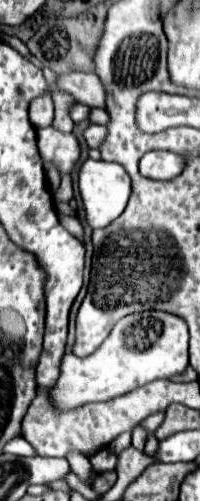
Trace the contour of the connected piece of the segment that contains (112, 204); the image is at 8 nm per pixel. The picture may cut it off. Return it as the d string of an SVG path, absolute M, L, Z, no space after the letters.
M87 160L79 172L79 190L81 190L81 198L85 204L87 220L89 220L91 228L105 228L109 222L113 222L125 210L129 194L131 194L131 180L129 180L129 174L125 172L125 168L115 162Z

